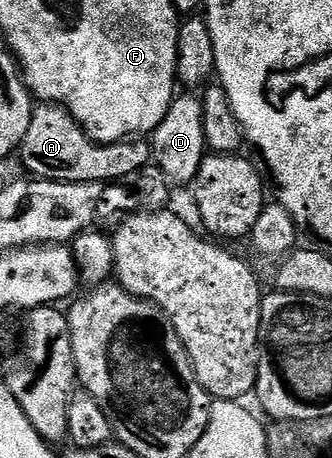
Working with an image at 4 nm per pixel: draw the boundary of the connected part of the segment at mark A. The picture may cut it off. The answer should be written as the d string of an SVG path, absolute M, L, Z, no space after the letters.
M46 102L36 103L32 107L29 130L25 130L25 138L19 147L17 160L20 160L32 172L32 177L41 180L56 180L66 184L97 182L104 186L126 181L127 177L134 176L135 173L152 163L151 145L146 139L128 138L118 140L116 144L96 144L94 140L87 137L87 131L67 113L65 108L61 107L60 104Z

